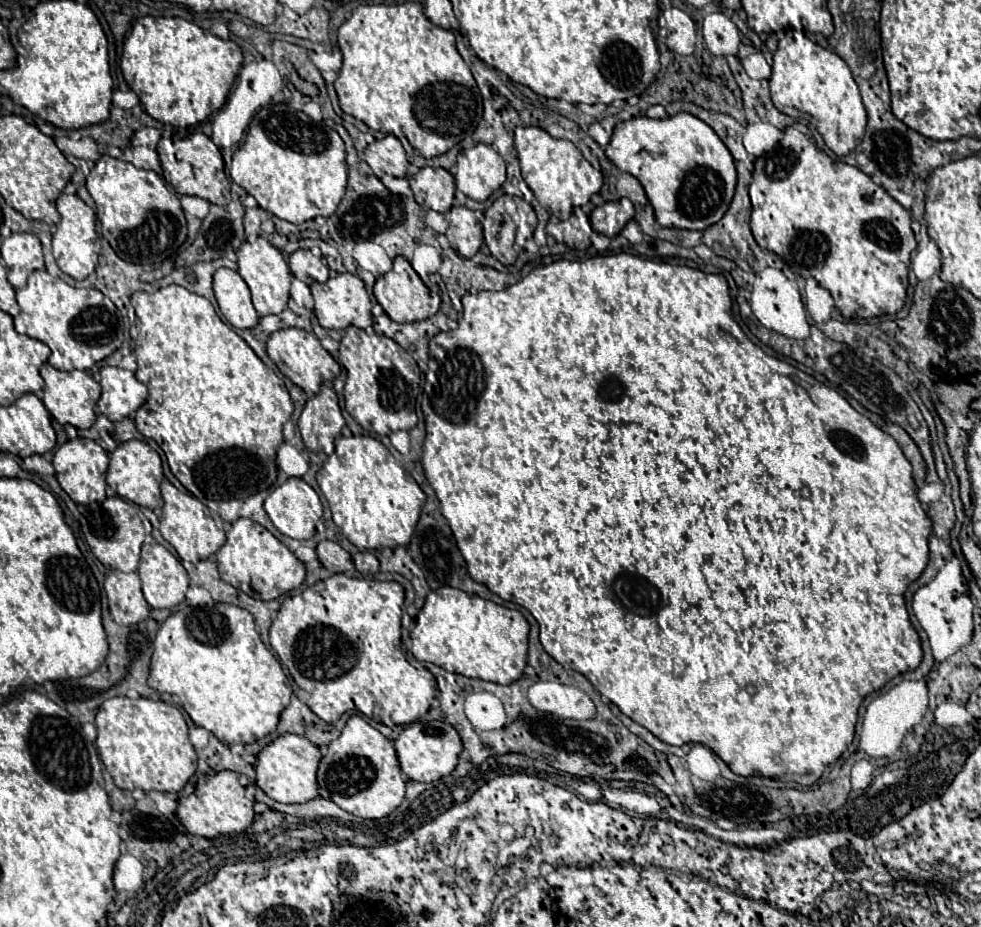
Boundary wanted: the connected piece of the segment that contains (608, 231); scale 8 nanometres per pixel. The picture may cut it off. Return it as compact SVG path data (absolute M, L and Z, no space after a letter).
M623 198L595 207L595 211L591 213L589 219L591 219L591 227L597 233L615 237L633 219L633 215L635 215L633 203L629 199Z

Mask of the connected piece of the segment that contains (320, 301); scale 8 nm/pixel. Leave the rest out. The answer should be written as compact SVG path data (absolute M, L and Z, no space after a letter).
M333 273L325 283L313 283L311 293L315 299L317 319L325 329L345 331L347 327L355 325L361 329L371 327L371 301L365 291L363 281L353 273Z

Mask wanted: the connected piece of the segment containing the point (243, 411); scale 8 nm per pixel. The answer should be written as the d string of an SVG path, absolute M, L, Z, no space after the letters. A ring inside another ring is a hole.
M167 285L155 293L133 293L131 297L131 305L135 307L135 313L137 313L136 321L130 328L129 334L134 344L135 357L137 357L137 379L149 389L149 397L147 401L137 409L135 413L135 425L137 425L137 431L149 439L153 439L163 451L165 451L165 457L169 461L169 467L171 467L171 473L181 481L181 485L193 493L201 503L207 503L207 501L221 501L221 499L245 499L253 493L259 493L259 491L265 491L269 489L275 479L277 479L277 465L275 465L275 453L279 449L279 445L283 443L283 435L281 435L281 427L285 421L291 419L291 413L293 413L293 401L289 397L289 391L285 389L285 383L281 385L281 377L271 369L267 367L257 355L255 351L245 343L245 339L241 339L229 325L225 325L215 307L201 295L181 287L181 285Z

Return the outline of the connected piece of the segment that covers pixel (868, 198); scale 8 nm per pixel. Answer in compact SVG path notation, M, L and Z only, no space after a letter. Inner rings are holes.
M793 123L789 125L785 131L783 131L783 139L779 141L779 145L771 151L767 151L765 155L757 157L755 161L755 171L753 171L753 183L751 183L751 189L749 189L749 195L751 195L751 203L753 203L753 211L751 211L751 231L753 231L753 237L755 241L777 253L789 267L793 273L799 273L801 277L813 277L821 287L829 289L829 293L833 295L835 299L835 307L841 311L841 315L845 319L869 319L869 317L879 317L879 315L885 315L885 313L897 313L903 303L905 303L905 297L907 297L907 275L909 275L909 265L911 265L911 253L913 249L917 247L917 241L915 241L915 235L913 235L913 229L911 229L911 213L907 209L903 209L883 187L875 185L871 181L869 175L865 175L859 167L853 167L853 165L847 165L847 163L841 163L841 161L833 161L827 153L823 153L817 143L815 143L815 137L813 133L809 131L807 125L803 123Z

